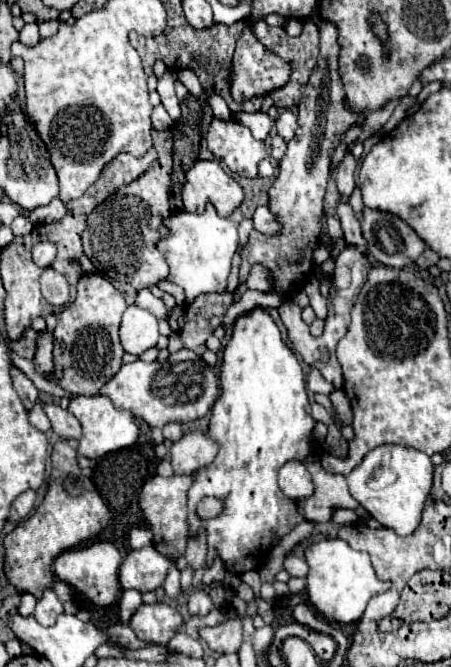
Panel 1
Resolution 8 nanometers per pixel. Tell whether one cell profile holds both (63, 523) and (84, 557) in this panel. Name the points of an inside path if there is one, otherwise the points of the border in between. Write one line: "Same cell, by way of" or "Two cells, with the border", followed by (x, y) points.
Two cells, with the border (56, 579), (53, 568), (54, 561), (64, 551), (85, 546), (85, 544), (89, 544), (89, 542), (93, 542), (96, 539)

